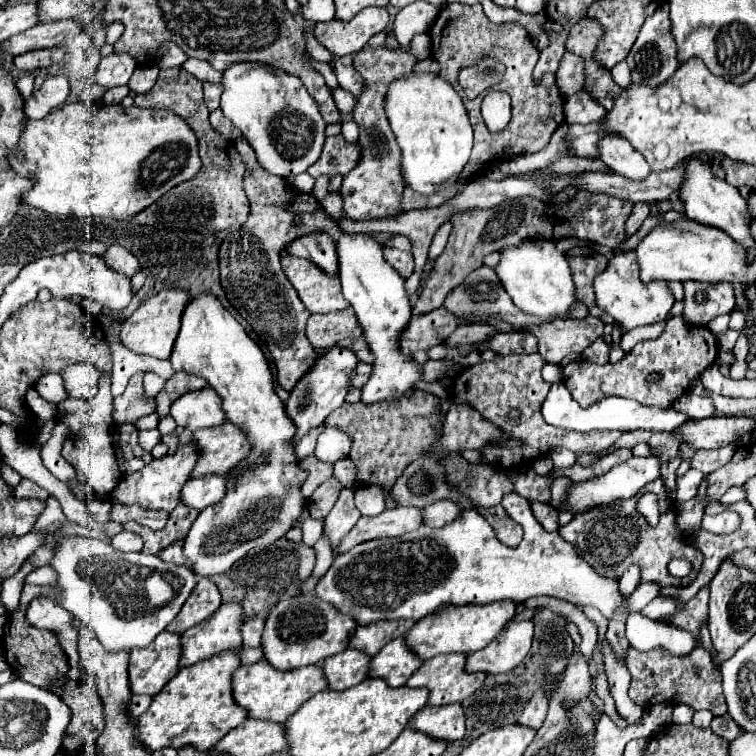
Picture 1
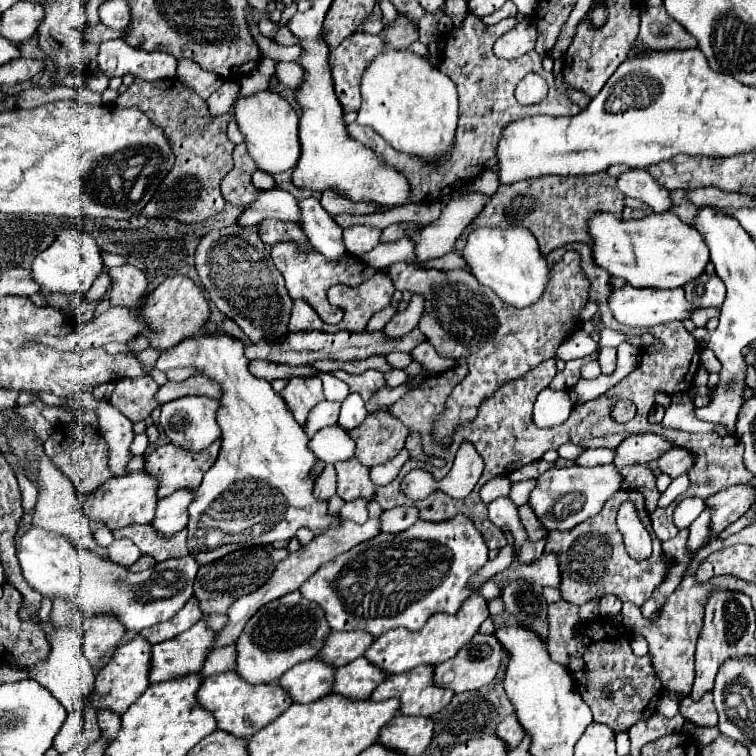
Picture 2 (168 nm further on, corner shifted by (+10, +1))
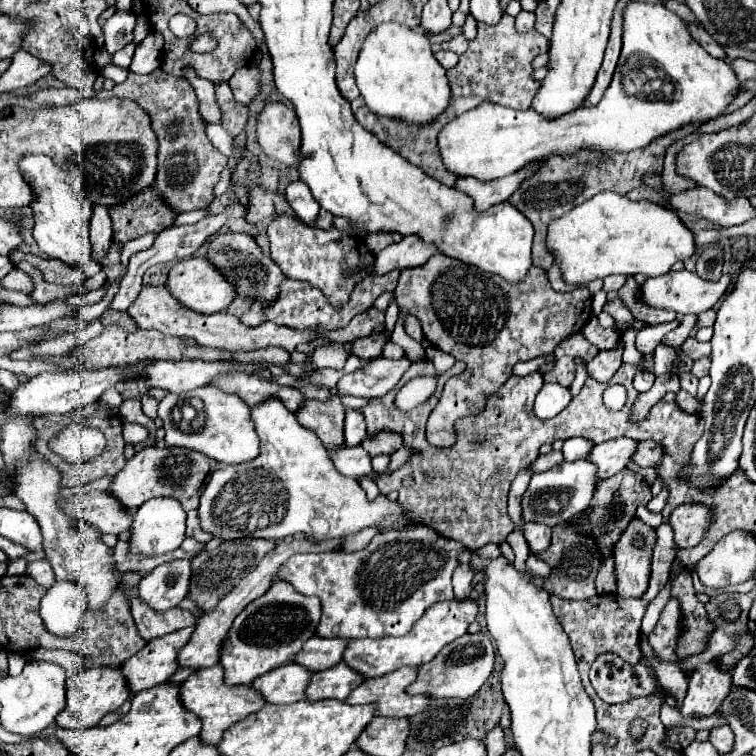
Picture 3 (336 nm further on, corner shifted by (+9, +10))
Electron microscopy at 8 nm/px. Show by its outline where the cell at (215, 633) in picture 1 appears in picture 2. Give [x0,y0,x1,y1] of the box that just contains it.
[149,621,215,683]

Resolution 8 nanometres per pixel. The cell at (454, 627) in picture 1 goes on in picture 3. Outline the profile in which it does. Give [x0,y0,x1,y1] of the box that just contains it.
[344,598,478,678]

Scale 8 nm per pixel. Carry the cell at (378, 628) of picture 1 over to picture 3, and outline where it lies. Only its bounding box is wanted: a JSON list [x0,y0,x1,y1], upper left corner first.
[294,636,348,672]

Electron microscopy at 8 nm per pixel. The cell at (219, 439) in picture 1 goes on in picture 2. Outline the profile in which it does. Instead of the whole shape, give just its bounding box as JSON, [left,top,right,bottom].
[145,441,221,499]

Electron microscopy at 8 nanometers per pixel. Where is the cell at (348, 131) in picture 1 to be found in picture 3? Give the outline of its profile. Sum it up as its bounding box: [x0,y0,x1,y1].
[354,24,450,126]

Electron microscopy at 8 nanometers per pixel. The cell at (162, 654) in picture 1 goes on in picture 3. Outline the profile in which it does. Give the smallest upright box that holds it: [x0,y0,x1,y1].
[56,666,132,730]

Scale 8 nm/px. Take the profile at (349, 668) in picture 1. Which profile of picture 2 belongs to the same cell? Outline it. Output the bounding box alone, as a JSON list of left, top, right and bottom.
[277,657,335,703]

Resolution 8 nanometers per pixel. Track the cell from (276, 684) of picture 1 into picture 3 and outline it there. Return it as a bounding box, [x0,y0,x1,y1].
[180,664,268,744]

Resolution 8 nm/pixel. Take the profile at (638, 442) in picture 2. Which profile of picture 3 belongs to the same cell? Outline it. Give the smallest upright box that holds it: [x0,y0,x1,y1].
[588,438,638,478]

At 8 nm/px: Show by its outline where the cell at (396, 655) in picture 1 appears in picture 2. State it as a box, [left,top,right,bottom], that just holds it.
[331,657,387,701]

